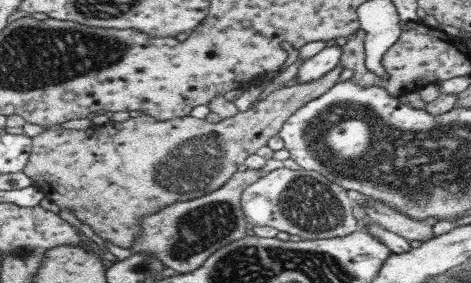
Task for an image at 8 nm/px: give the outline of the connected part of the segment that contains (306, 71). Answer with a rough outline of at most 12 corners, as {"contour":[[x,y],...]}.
{"contour":[[342,44],[326,46],[302,63],[292,83],[310,83],[332,72]]}

